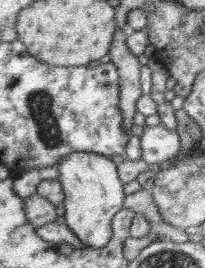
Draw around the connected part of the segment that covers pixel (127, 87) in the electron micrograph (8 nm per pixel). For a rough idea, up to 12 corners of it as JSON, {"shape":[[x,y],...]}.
{"shape":[[117,28],[109,48],[119,75],[122,126],[129,131],[141,93],[139,60]]}

